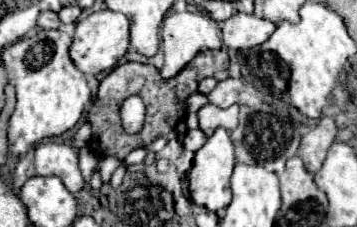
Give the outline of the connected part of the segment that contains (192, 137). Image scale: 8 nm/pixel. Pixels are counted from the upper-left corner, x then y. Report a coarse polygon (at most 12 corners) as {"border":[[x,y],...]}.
{"border":[[201,129],[185,135],[185,151],[195,153],[207,141]]}

